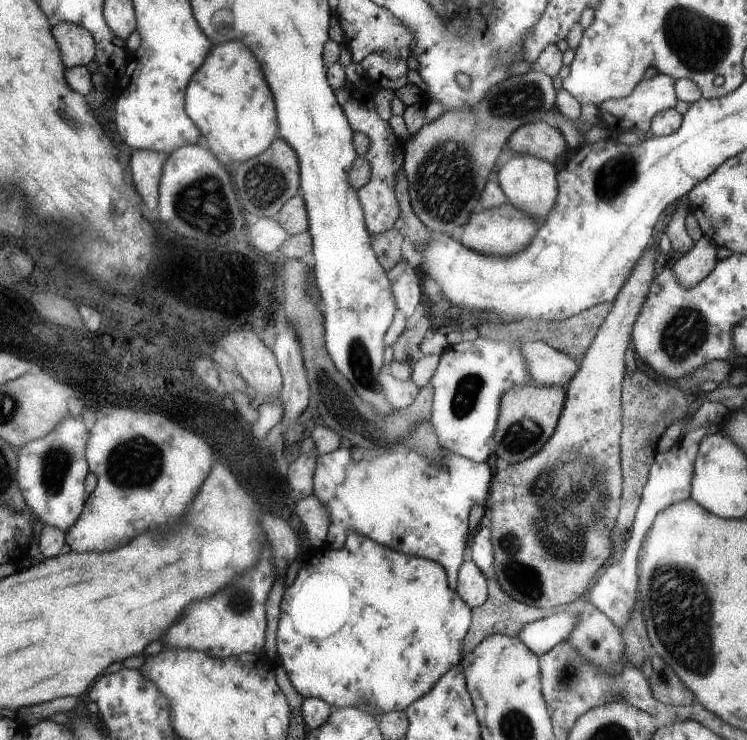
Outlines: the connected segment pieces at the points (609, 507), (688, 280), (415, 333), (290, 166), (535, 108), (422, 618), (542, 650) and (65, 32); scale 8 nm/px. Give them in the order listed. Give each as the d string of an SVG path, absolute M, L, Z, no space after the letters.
M652 244L640 258L628 286L624 286L624 294L616 298L608 322L596 333L578 372L568 382L567 402L547 444L534 456L509 463L492 478L484 508L495 546L494 572L500 586L521 603L553 609L574 602L586 592L592 576L610 556L610 534L623 494L620 390L626 372L624 354L654 278L654 258L658 254L659 247Z
M702 235L702 238L695 242L695 246L673 265L679 286L692 288L704 280L719 262L716 258L718 248L712 238Z
M420 316L414 322L414 326L404 329L398 340L391 346L394 360L404 362L404 364L408 364L412 368L412 364L416 364L416 361L424 356L420 352L420 344L432 333L430 328L432 328L430 326L430 318L428 316Z
M276 138L266 152L240 162L233 177L236 190L239 192L240 206L244 207L244 212L248 212L252 219L271 218L292 197L300 193L299 155L284 139Z
M532 69L525 74L513 75L496 86L492 86L484 100L478 102L472 110L462 108L462 110L445 110L440 116L422 126L416 136L409 136L406 141L404 156L407 162L404 165L406 178L408 178L410 200L412 208L420 222L428 230L436 235L452 236L456 228L462 228L468 222L468 216L474 206L478 204L478 196L482 196L484 187L488 182L488 174L496 169L496 160L506 146L508 138L518 129L518 126L540 120L548 110L555 106L557 90L552 83L552 77L544 71Z
M356 532L348 536L348 546L344 550L326 550L324 547L313 549L304 555L302 566L298 570L293 584L284 591L281 601L281 615L276 634L277 653L279 664L287 670L288 678L292 686L299 691L304 698L314 697L323 699L333 708L352 707L358 702L364 702L366 706L376 708L378 712L404 711L413 702L428 694L436 682L452 670L452 666L458 666L463 658L463 640L471 628L471 620L474 610L460 598L457 592L448 588L447 570L440 563L426 560L426 558L410 558L404 554L396 554L390 548L384 548Z
M578 613L551 614L524 626L517 637L537 655L546 654L557 643L566 641L578 620Z
M64 21L54 25L52 31L66 68L87 65L95 58L95 37L87 28Z

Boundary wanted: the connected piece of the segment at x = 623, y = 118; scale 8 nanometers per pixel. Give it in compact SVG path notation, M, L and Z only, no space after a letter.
M658 73L653 78L644 79L627 97L621 99L608 99L598 107L599 118L604 122L614 136L623 132L648 132L656 113L675 108L678 104L678 95L675 90L675 79L671 76Z

